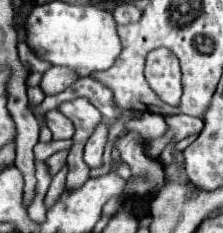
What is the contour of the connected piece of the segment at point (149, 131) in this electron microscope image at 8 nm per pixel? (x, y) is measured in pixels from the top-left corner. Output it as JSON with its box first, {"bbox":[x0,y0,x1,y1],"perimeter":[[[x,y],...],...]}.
{"bbox":[126,112,168,142],"perimeter":[[[150,112],[148,114],[142,114],[140,120],[128,122],[126,128],[138,132],[144,142],[152,142],[156,138],[162,138],[166,134],[166,130],[168,130],[164,118],[160,114],[150,114]]]}

